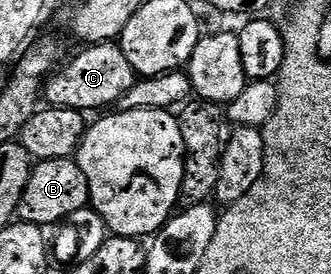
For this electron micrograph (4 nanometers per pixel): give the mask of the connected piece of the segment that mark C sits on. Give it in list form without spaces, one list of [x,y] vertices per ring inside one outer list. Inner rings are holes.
[[[120,43],[91,44],[80,50],[82,52],[69,65],[66,63],[49,77],[43,89],[44,103],[55,108],[74,108],[82,114],[90,114],[96,108],[112,109],[117,100],[123,98],[123,94],[127,94],[127,90],[137,83],[138,73],[124,57]]]

